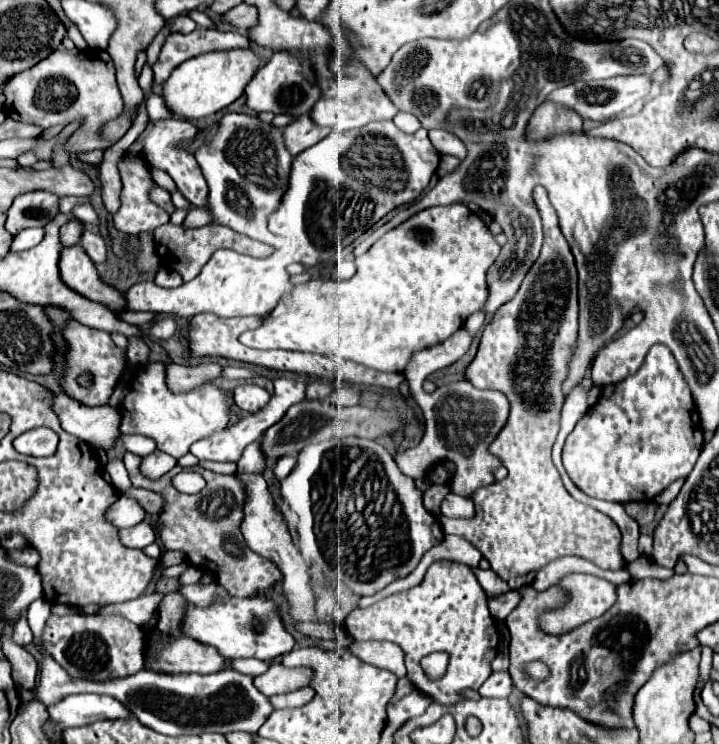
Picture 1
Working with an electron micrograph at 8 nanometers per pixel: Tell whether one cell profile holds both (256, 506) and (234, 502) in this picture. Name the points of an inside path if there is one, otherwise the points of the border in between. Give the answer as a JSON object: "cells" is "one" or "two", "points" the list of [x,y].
{"cells":"two","points":[[240,478],[245,484],[245,489],[248,490],[248,500],[246,500],[243,522],[241,523],[241,531],[248,545]]}

